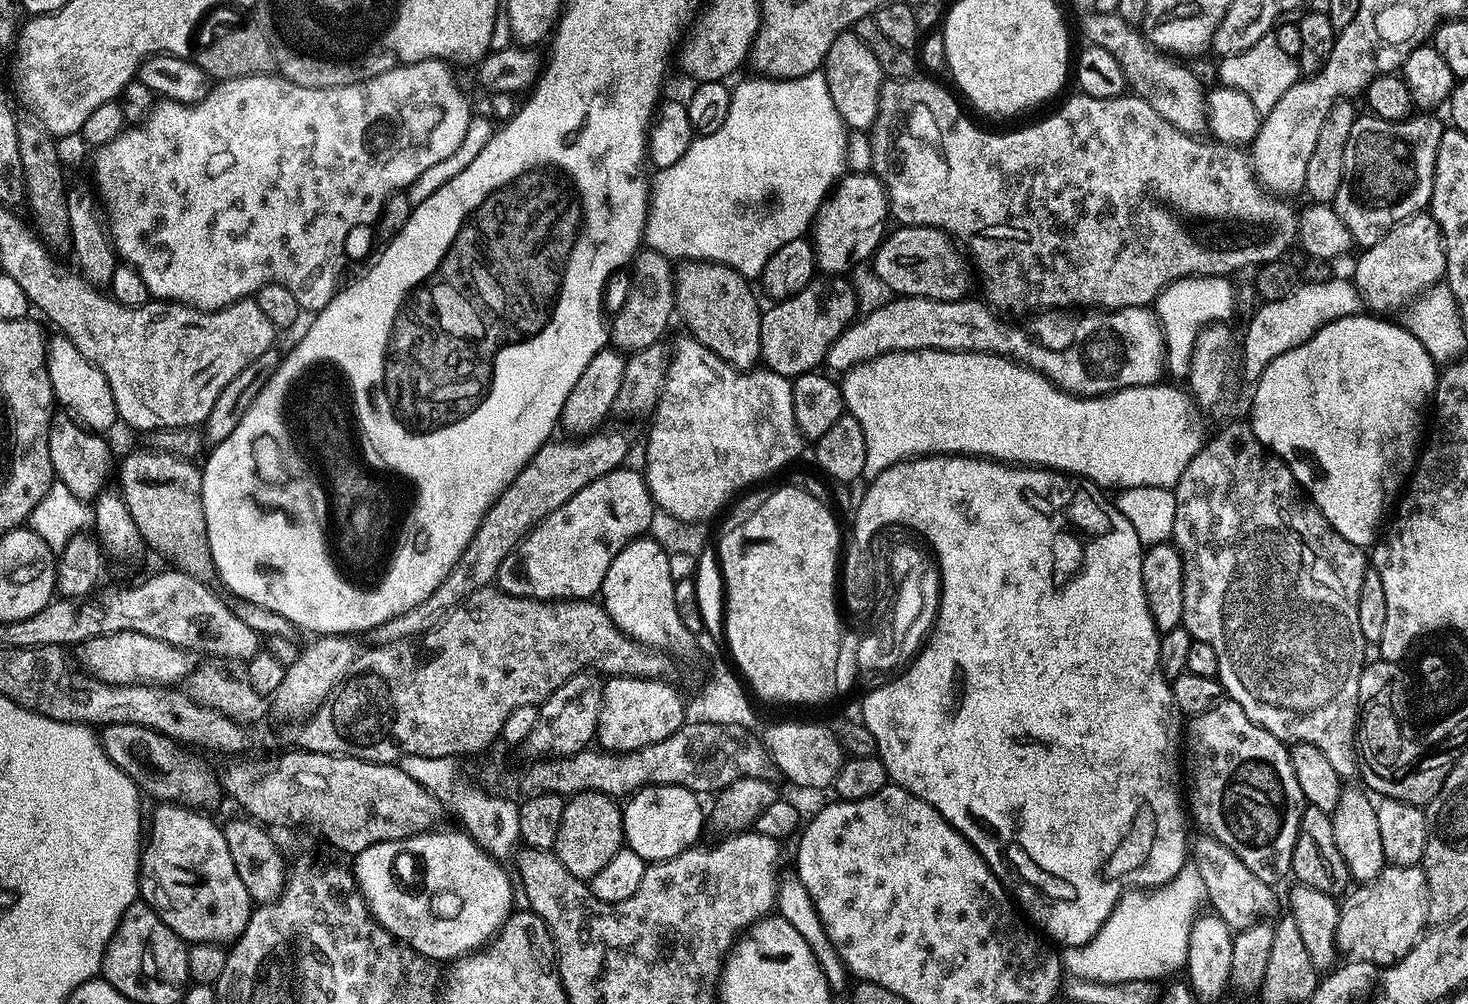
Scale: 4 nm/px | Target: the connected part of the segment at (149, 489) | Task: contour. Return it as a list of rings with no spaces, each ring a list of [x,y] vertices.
[[[147,451],[130,453],[120,468],[118,486],[124,504],[134,518],[136,531],[146,546],[148,544],[171,562],[169,565],[175,571],[209,581],[215,568],[201,496],[203,471],[191,459],[168,452]]]

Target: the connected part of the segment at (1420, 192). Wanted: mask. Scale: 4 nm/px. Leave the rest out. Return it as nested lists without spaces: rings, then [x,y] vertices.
[[[1371,114],[1356,116],[1345,144],[1344,175],[1338,187],[1334,207],[1346,222],[1353,241],[1366,249],[1381,240],[1396,224],[1425,211],[1432,203],[1432,183],[1436,173],[1436,155],[1445,125],[1436,114],[1413,114],[1406,120],[1383,120]]]

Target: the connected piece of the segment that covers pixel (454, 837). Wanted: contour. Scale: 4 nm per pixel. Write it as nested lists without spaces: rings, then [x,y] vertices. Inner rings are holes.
[[[432,830],[427,834],[419,836],[408,836],[405,840],[383,840],[381,844],[369,844],[354,856],[356,868],[354,867],[354,875],[356,877],[356,886],[360,893],[364,896],[364,901],[368,904],[368,911],[383,928],[402,944],[408,945],[420,955],[429,955],[431,957],[441,957],[446,962],[452,962],[455,956],[462,952],[475,950],[485,943],[486,935],[484,936],[484,920],[492,920],[496,916],[496,866],[497,861],[488,853],[484,852],[471,839],[468,833],[464,830],[458,832],[440,832],[441,830]]]

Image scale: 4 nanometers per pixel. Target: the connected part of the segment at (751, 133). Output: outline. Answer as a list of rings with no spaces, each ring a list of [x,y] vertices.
[[[817,70],[807,73],[802,78],[793,80],[773,80],[771,78],[755,78],[756,80],[744,80],[737,88],[731,89],[732,101],[730,102],[730,114],[726,114],[726,122],[714,130],[714,134],[696,136],[689,148],[678,162],[659,169],[650,180],[650,203],[648,206],[648,218],[644,226],[643,239],[647,247],[658,250],[662,255],[673,261],[712,261],[725,264],[734,269],[745,278],[758,278],[766,266],[766,262],[778,250],[778,246],[786,246],[786,242],[794,242],[801,239],[811,229],[816,211],[824,203],[829,192],[846,172],[846,125],[840,118],[834,102],[830,98],[828,83],[823,71]]]

